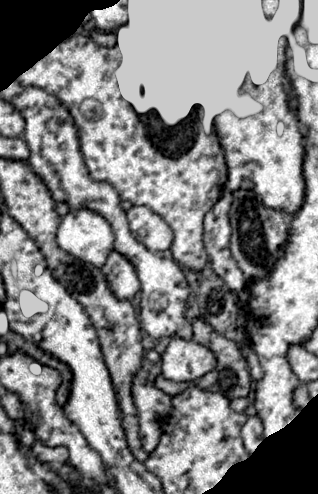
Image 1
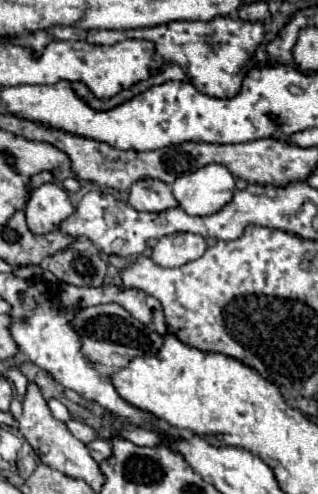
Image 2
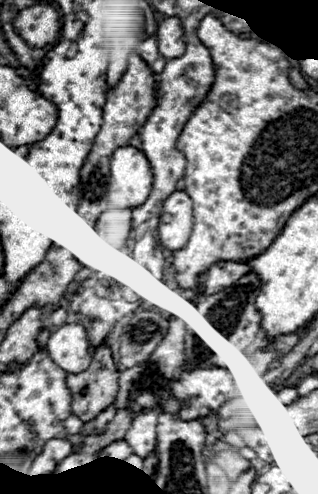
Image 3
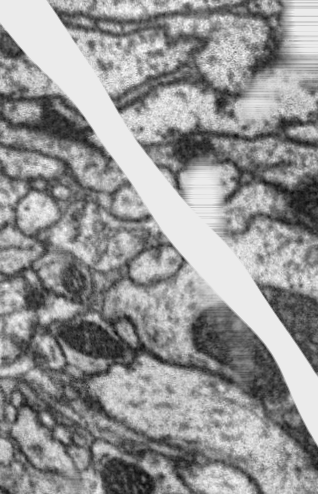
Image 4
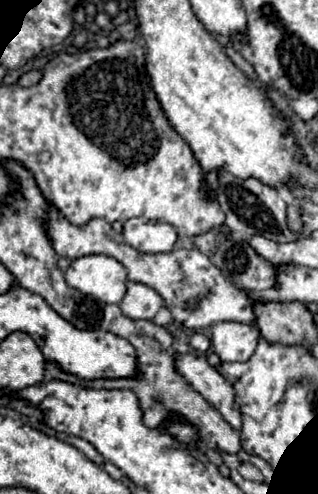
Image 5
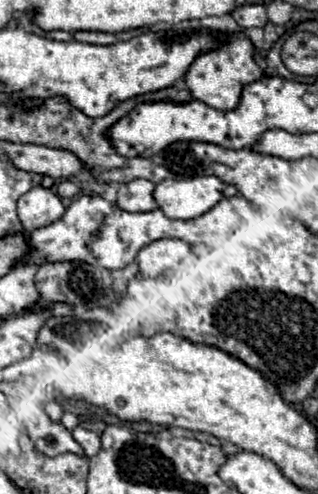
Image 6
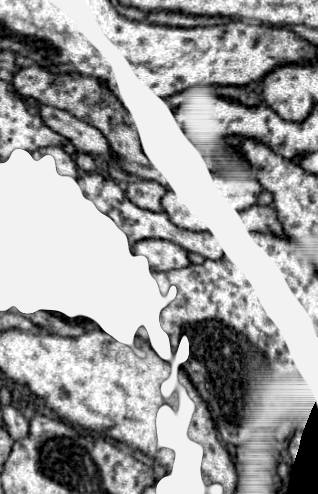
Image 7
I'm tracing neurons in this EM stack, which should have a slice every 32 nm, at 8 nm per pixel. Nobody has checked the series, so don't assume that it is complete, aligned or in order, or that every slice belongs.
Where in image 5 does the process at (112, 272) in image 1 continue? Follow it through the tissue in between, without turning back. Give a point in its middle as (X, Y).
(140, 301)

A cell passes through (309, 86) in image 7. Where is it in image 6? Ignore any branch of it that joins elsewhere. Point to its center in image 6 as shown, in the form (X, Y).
(216, 78)

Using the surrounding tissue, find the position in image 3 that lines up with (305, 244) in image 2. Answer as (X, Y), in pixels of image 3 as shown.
(211, 101)

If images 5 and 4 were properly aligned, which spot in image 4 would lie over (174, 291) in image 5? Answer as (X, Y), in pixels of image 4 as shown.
(106, 226)

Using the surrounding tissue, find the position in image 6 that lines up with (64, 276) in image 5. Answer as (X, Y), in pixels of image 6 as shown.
(222, 179)

